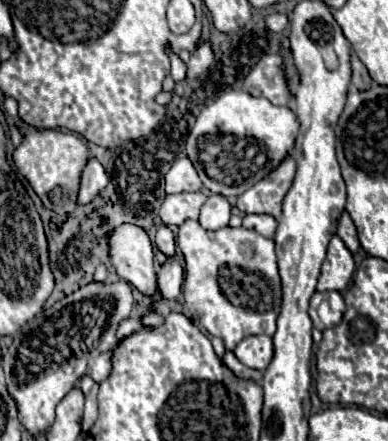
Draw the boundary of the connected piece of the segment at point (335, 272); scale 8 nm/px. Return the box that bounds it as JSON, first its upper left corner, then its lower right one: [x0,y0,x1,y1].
[317,236,355,292]

